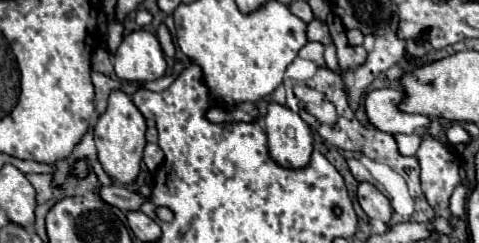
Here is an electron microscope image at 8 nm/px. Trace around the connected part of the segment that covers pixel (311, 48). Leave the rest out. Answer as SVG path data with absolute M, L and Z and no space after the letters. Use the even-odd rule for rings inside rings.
M309 41L309 43L299 51L299 55L301 55L303 59L313 61L315 65L323 65L323 63L325 63L325 61L323 61L323 45L317 43L317 41Z

